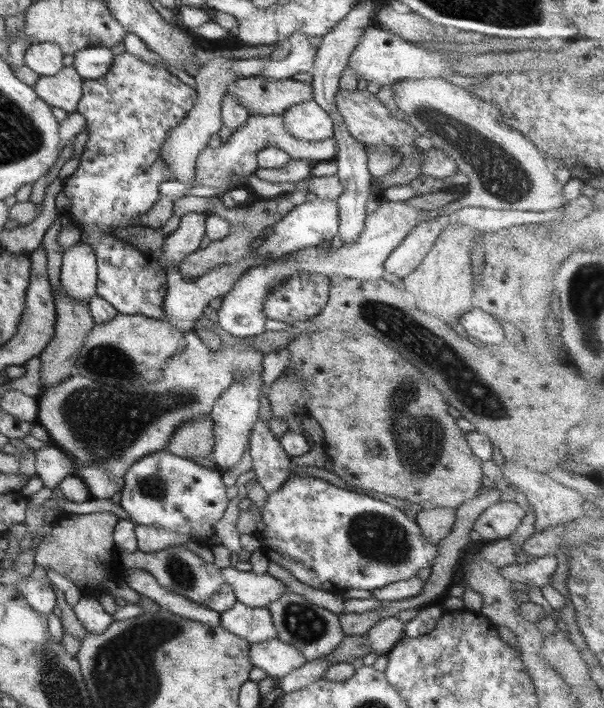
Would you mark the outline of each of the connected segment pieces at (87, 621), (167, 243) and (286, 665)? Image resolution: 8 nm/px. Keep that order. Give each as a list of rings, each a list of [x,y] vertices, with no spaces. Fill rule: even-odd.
[[[83,594],[82,598],[72,608],[87,633],[102,634],[108,630],[112,622],[115,622],[113,615],[104,610],[94,594]]]
[[[191,213],[182,215],[178,228],[164,239],[160,248],[160,264],[166,268],[174,264],[176,268],[200,248],[200,242],[205,235],[206,215]]]
[[[278,639],[249,644],[248,657],[253,667],[280,680],[306,663],[304,656],[294,646]]]

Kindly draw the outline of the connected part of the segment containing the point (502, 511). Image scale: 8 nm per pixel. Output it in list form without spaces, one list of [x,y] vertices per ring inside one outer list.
[[[498,502],[476,518],[473,530],[488,542],[508,539],[522,524],[524,516],[525,511],[517,502]]]

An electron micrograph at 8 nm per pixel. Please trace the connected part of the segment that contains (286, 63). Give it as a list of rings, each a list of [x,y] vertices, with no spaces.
[[[300,31],[292,33],[288,38],[290,44],[290,54],[285,59],[266,61],[262,71],[258,76],[270,80],[282,80],[282,78],[292,78],[299,72],[310,73],[316,59],[317,47],[312,46],[308,35]]]

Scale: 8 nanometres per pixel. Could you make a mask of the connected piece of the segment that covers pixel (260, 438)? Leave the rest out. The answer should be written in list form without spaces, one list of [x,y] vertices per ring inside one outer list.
[[[258,420],[254,423],[248,450],[255,477],[267,493],[278,490],[293,475],[292,457],[282,449],[267,422]]]

